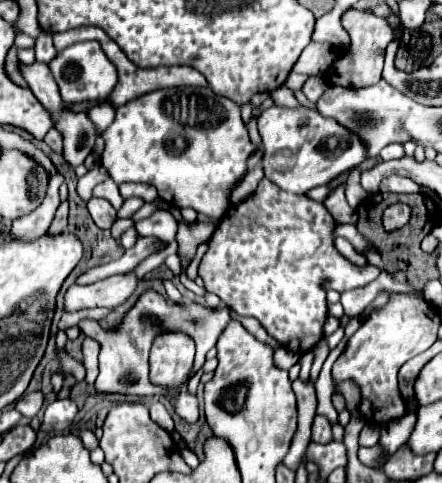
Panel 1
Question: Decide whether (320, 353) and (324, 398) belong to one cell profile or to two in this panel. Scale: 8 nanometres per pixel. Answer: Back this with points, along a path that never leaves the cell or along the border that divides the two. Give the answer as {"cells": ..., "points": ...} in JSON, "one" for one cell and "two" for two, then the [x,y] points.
{"cells":"two","points":[[315,384],[322,369],[322,366],[331,350]]}

